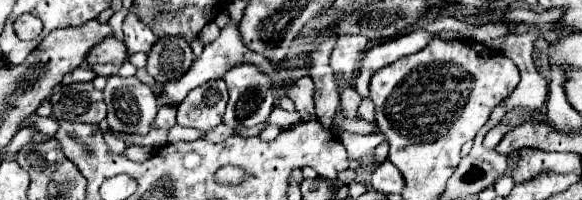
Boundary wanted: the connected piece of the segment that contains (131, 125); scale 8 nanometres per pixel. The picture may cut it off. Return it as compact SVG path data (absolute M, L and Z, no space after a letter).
M107 76L107 86L103 90L103 100L107 104L107 124L115 132L127 134L147 134L151 128L151 120L157 114L157 100L149 86L137 80L137 76L121 78L121 76Z

